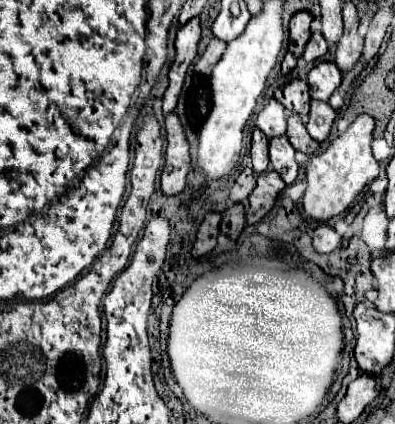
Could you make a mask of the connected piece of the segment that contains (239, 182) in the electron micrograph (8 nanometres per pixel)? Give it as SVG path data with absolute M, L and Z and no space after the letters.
M246 166L230 190L230 200L246 204L246 198L252 194L254 186L256 186L256 172L252 170L252 166Z

